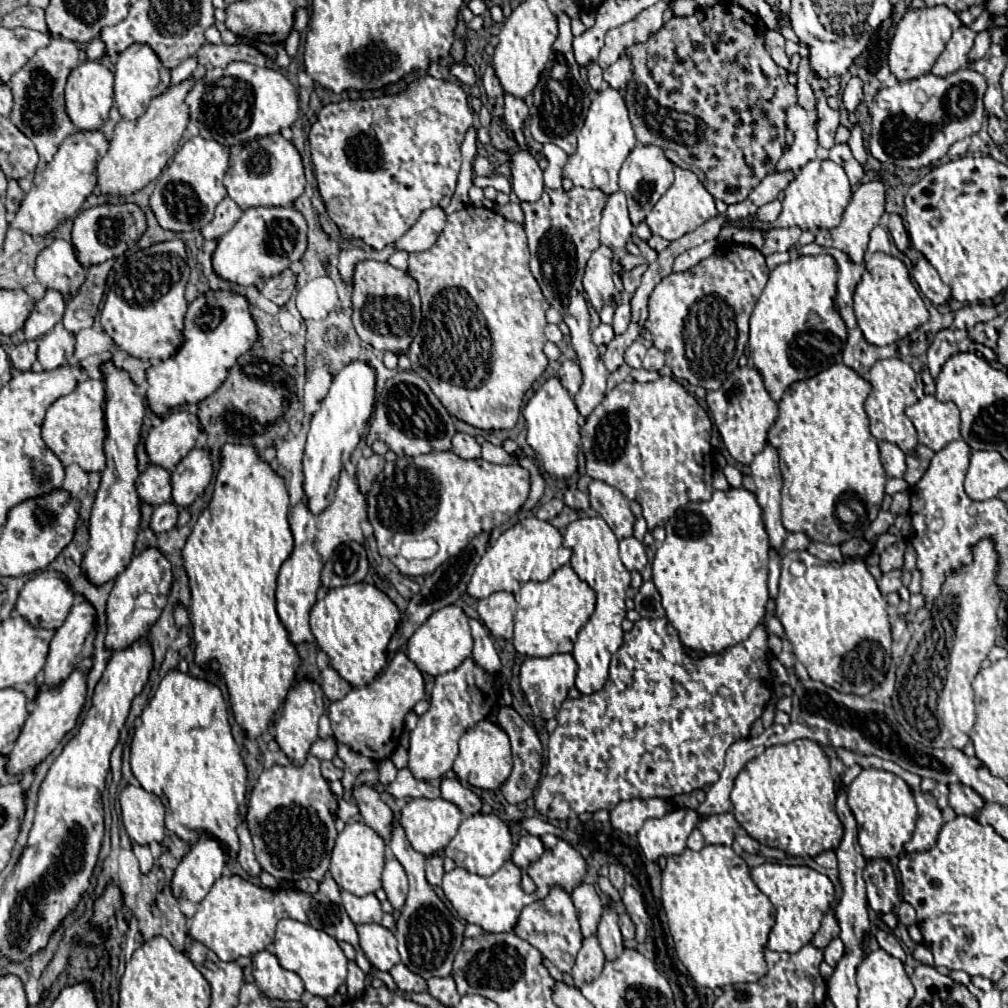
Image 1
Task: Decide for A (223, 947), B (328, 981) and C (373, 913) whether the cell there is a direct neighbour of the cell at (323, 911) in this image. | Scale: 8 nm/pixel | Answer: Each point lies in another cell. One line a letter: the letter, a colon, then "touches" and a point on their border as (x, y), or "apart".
A: touches (309, 908)
B: touches (322, 931)
C: touches (345, 909)

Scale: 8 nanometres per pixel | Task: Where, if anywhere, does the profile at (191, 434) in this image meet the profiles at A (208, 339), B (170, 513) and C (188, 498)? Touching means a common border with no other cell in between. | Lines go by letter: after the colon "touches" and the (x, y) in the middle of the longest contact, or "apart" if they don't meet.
A: touches (169, 411)
B: apart
C: touches (181, 459)

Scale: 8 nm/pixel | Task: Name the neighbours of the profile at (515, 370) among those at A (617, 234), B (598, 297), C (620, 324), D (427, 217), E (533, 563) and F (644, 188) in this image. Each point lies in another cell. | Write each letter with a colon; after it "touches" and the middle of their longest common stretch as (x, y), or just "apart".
A: apart
B: apart
C: apart
D: touches (435, 241)
E: apart
F: apart

